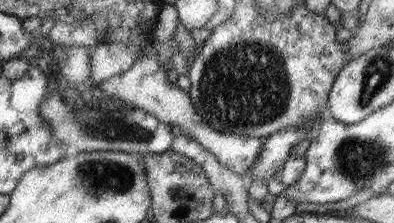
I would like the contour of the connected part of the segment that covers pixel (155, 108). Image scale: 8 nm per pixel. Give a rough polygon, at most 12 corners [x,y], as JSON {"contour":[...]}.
{"contour":[[146,47],[127,73],[98,83],[180,129],[245,179],[261,139],[221,133],[169,81]]}

